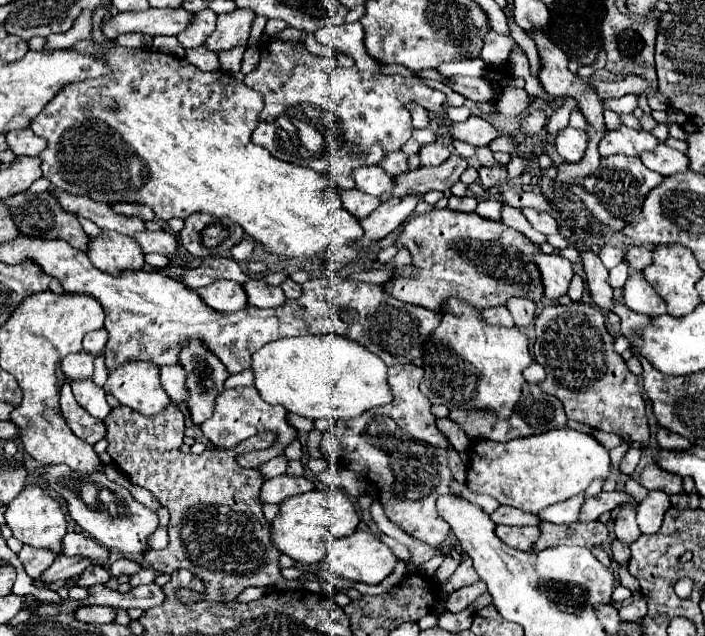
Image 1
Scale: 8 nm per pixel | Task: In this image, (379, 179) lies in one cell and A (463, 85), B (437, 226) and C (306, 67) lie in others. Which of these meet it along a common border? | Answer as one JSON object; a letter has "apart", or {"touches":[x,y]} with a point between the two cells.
{"A":"apart","B":"apart","C":{"touches":[361,166]}}

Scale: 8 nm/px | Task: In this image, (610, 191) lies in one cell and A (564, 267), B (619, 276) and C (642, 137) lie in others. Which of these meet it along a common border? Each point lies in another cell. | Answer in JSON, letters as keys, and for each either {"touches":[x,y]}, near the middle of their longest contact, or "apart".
{"A":"apart","B":"apart","C":{"touches":[621,154]}}

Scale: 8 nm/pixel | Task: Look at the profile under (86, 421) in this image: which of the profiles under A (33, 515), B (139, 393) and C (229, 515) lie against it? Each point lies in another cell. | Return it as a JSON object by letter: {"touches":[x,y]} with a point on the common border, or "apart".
{"A":"apart","B":"apart","C":{"touches":[106,428]}}

